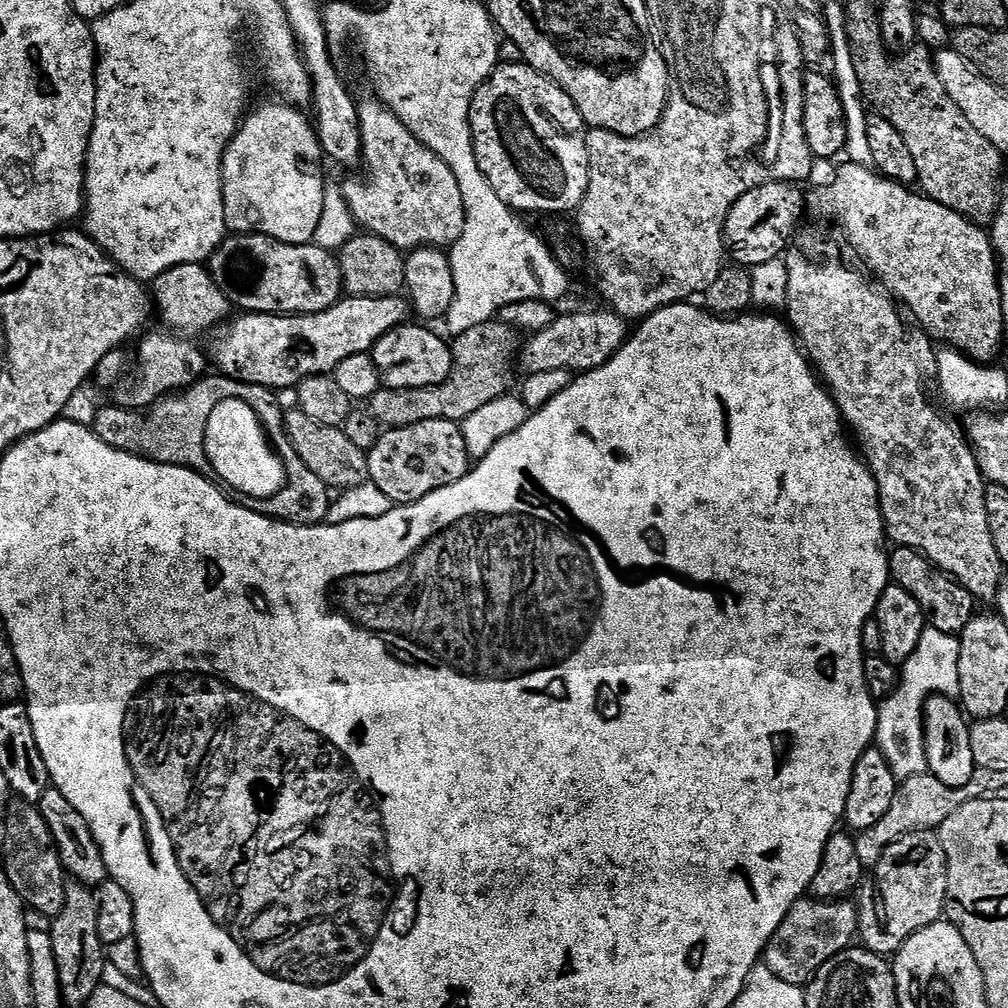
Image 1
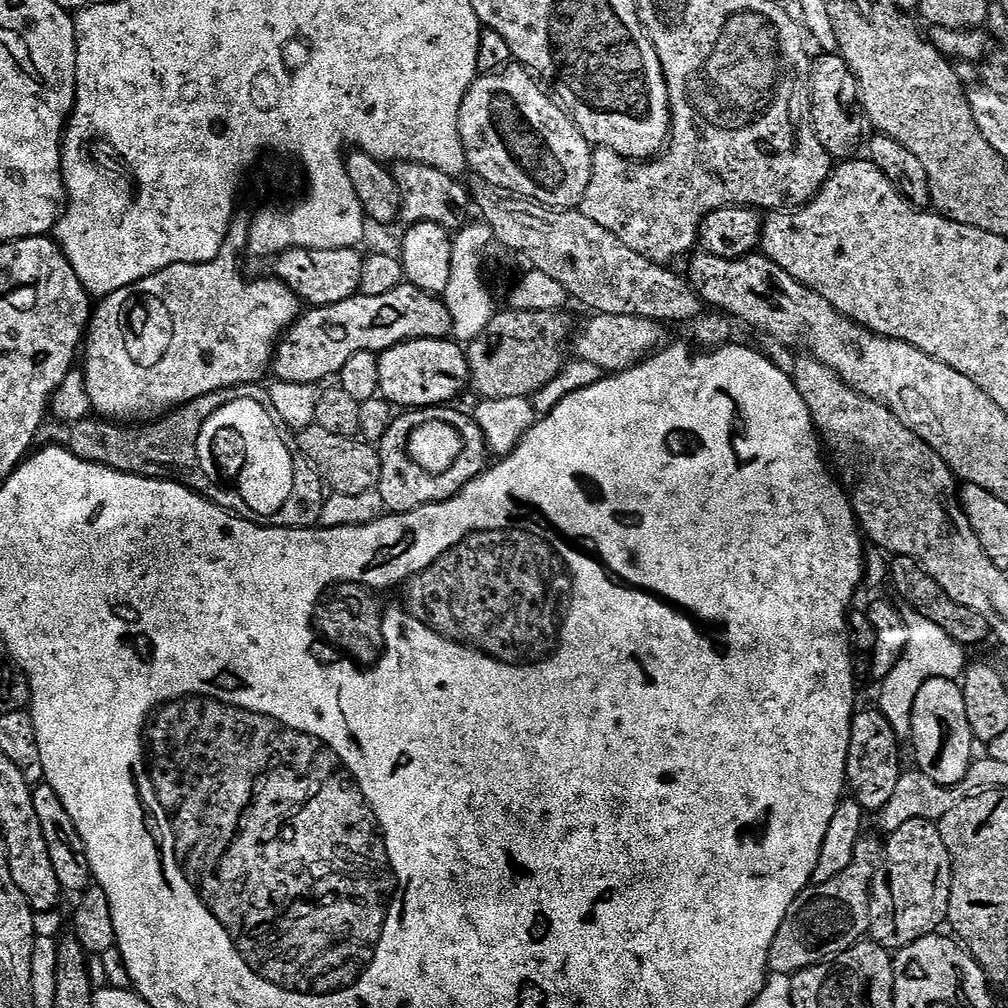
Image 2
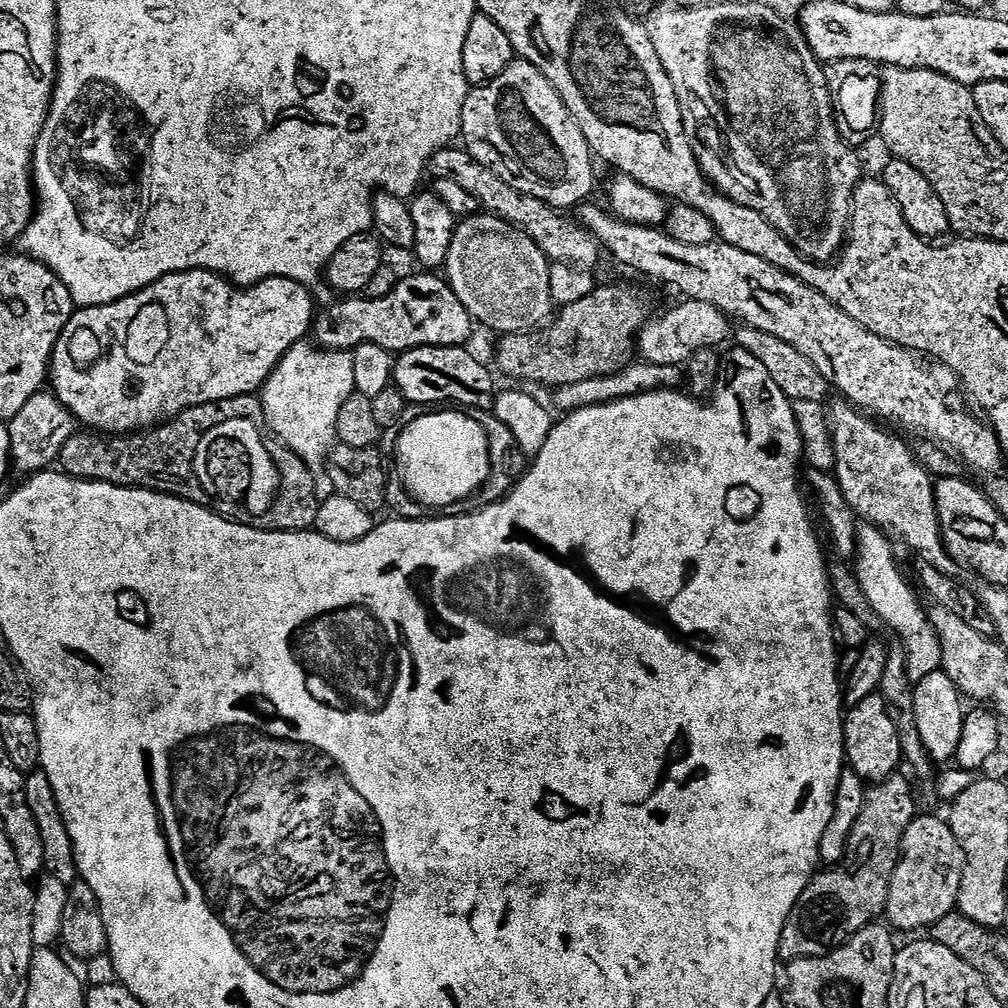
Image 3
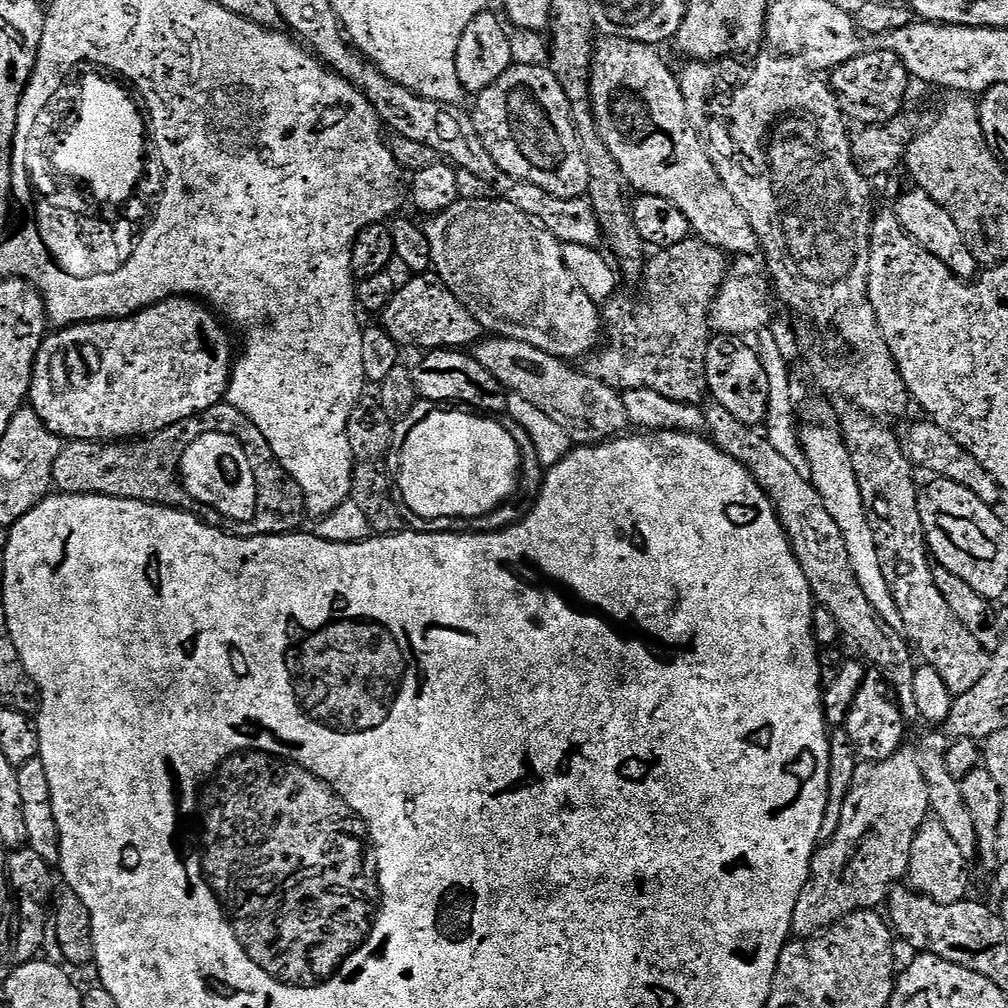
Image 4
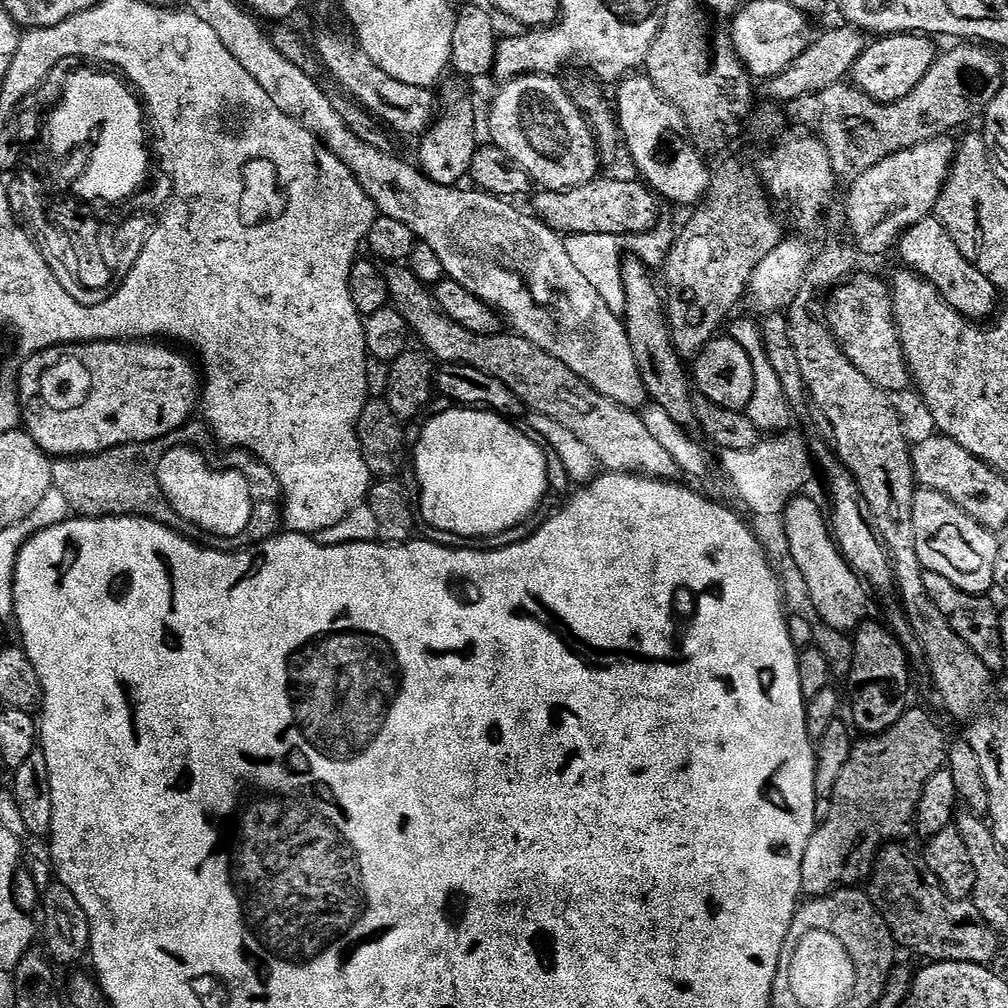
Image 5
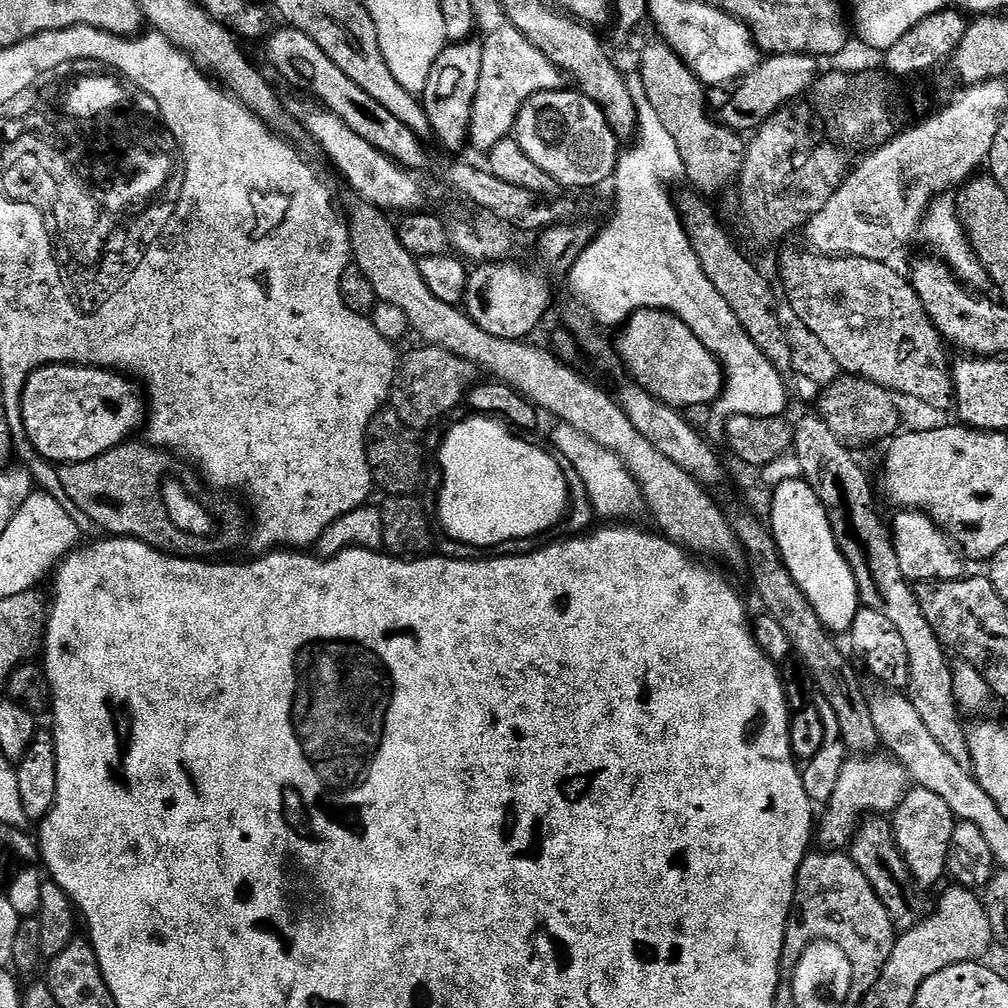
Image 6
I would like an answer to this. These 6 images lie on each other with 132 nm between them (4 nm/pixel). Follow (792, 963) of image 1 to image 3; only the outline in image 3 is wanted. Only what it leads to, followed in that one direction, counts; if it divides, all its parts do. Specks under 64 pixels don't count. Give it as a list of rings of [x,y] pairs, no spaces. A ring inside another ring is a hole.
[[[900,774],[873,783],[865,791],[864,805],[854,828],[850,830],[844,857],[838,864],[825,867],[813,875],[790,910],[786,926],[782,926],[778,953],[781,961],[824,956],[841,944],[846,944],[851,936],[861,932],[883,913],[888,883],[900,857],[902,834],[917,812],[912,788]]]

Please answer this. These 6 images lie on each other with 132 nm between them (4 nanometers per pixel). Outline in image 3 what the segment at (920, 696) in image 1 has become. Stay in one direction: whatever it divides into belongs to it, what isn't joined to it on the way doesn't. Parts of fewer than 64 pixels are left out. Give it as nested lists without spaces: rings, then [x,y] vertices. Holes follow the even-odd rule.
[[[861,523],[856,529],[854,571],[862,586],[862,594],[866,594],[866,602],[870,602],[873,612],[878,614],[878,618],[882,618],[884,628],[896,631],[896,636],[900,639],[897,640],[899,647],[904,649],[906,674],[909,681],[917,682],[928,674],[941,671],[940,639],[928,620],[927,611],[923,607],[920,609],[915,592],[904,578],[891,543],[893,541],[880,529],[872,524]]]

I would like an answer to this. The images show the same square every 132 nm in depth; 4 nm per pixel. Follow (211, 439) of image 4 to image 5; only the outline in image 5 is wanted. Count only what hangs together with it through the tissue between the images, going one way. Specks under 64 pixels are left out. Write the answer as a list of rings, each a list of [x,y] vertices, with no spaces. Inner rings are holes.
[[[190,446],[168,451],[158,466],[159,489],[177,516],[190,522],[197,531],[206,532],[210,534],[209,537],[215,539],[237,537],[246,530],[246,526],[250,524],[250,515],[253,513],[251,484],[234,468],[229,468],[228,471],[212,468],[203,456],[201,451]]]

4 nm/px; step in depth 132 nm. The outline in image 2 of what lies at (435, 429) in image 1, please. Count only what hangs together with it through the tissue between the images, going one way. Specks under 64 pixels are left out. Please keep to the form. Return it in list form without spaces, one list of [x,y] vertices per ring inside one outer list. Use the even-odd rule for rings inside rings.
[[[437,406],[435,408],[423,409],[422,415],[419,411],[408,410],[397,415],[396,421],[386,430],[386,438],[382,438],[378,445],[380,454],[380,487],[378,491],[382,494],[382,502],[389,513],[399,514],[401,512],[413,512],[427,503],[441,504],[444,500],[450,500],[457,492],[460,492],[472,480],[479,478],[489,467],[490,453],[486,444],[486,438],[482,434],[482,426],[471,415],[459,412],[456,406]],[[441,420],[442,423],[452,424],[460,435],[462,446],[461,453],[456,461],[450,466],[448,472],[444,472],[438,478],[428,481],[428,496],[424,496],[424,480],[426,473],[417,462],[412,460],[408,452],[408,440],[416,428],[422,427],[425,421]]]

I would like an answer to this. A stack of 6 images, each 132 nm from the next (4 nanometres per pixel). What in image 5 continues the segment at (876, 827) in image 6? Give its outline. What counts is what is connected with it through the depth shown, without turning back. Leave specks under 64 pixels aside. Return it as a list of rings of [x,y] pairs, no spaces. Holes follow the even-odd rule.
[[[888,846],[876,857],[876,863],[873,867],[870,879],[866,884],[866,891],[872,904],[880,912],[884,920],[884,927],[892,934],[904,948],[909,948],[912,952],[917,952],[928,962],[970,962],[971,964],[991,965],[992,959],[996,956],[1000,944],[996,929],[990,927],[978,914],[978,910],[972,905],[971,899],[955,900],[950,898],[940,889],[940,885],[931,879],[919,863],[915,864],[900,846]]]

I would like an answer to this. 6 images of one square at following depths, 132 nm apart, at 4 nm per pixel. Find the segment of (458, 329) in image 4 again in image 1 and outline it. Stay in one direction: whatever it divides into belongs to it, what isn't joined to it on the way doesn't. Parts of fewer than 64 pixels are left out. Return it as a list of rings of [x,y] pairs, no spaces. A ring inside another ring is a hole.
[[[348,296],[340,299],[337,304],[330,306],[321,312],[306,312],[303,314],[261,314],[259,312],[249,312],[240,314],[236,321],[225,322],[211,333],[212,336],[212,356],[210,352],[210,360],[217,364],[219,371],[223,375],[229,376],[231,380],[241,380],[243,384],[257,384],[263,388],[279,390],[281,388],[296,388],[306,378],[311,376],[327,376],[335,373],[336,368],[342,362],[346,362],[346,358],[350,358],[350,354],[362,354],[363,352],[371,353],[372,347],[380,341],[384,335],[390,330],[400,327],[410,316],[410,304],[407,299],[400,296],[379,296],[378,298],[366,298],[365,296]]]

